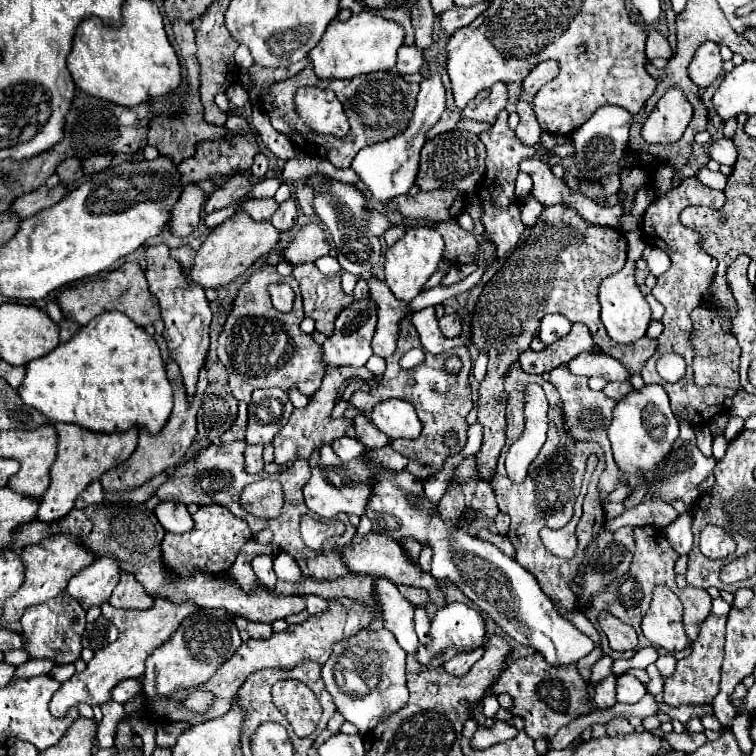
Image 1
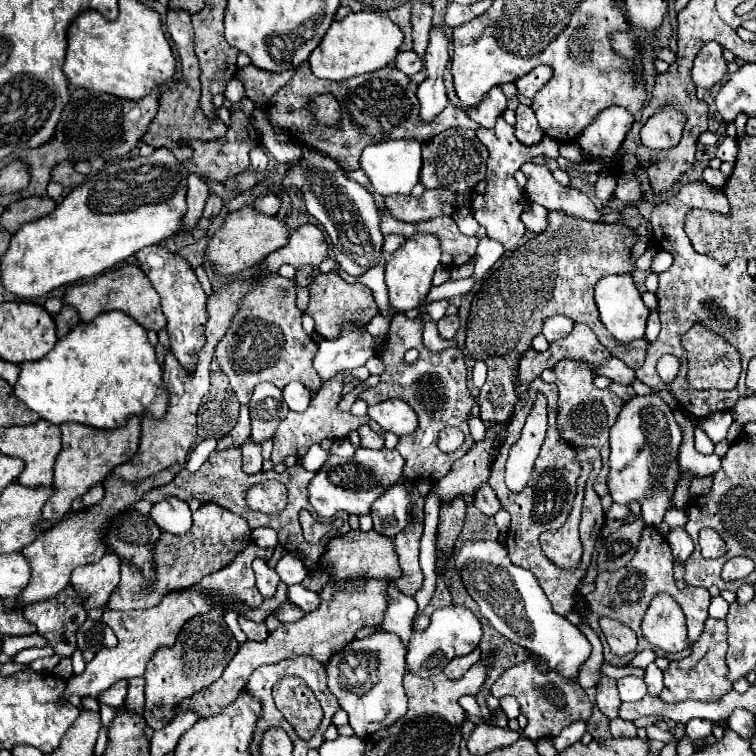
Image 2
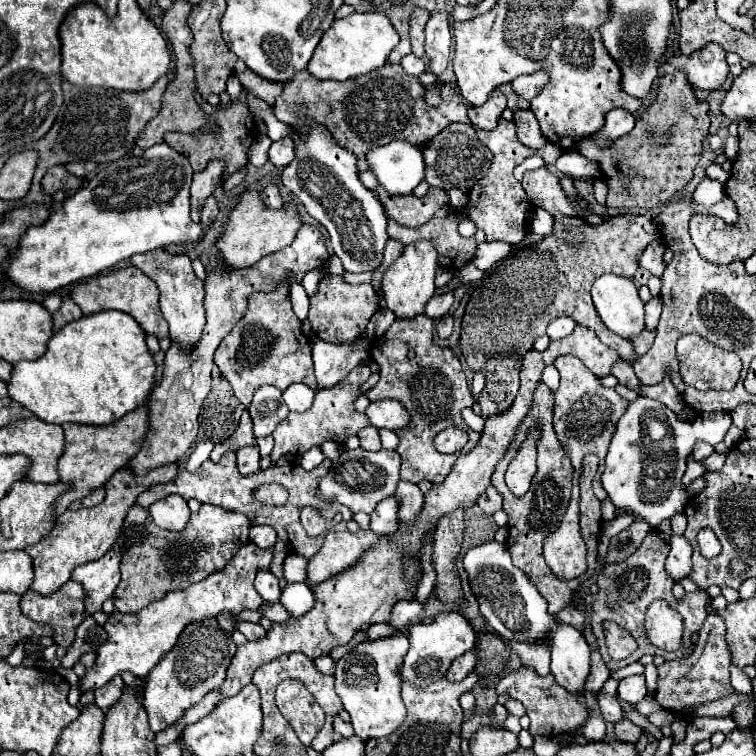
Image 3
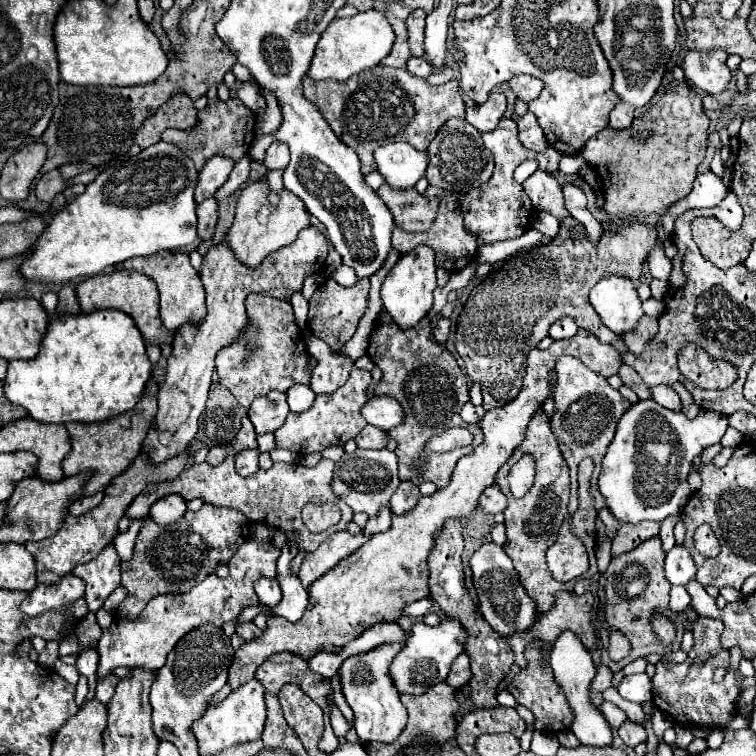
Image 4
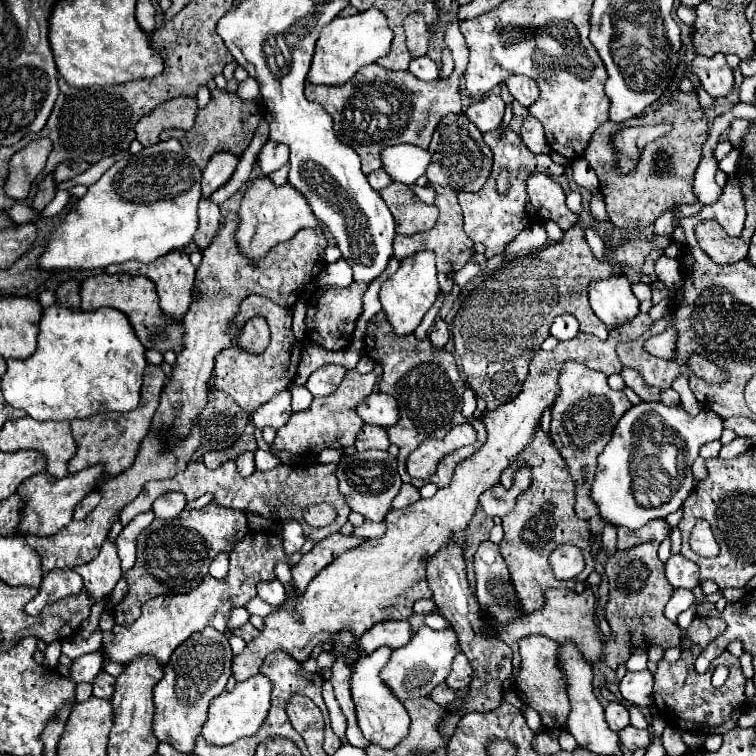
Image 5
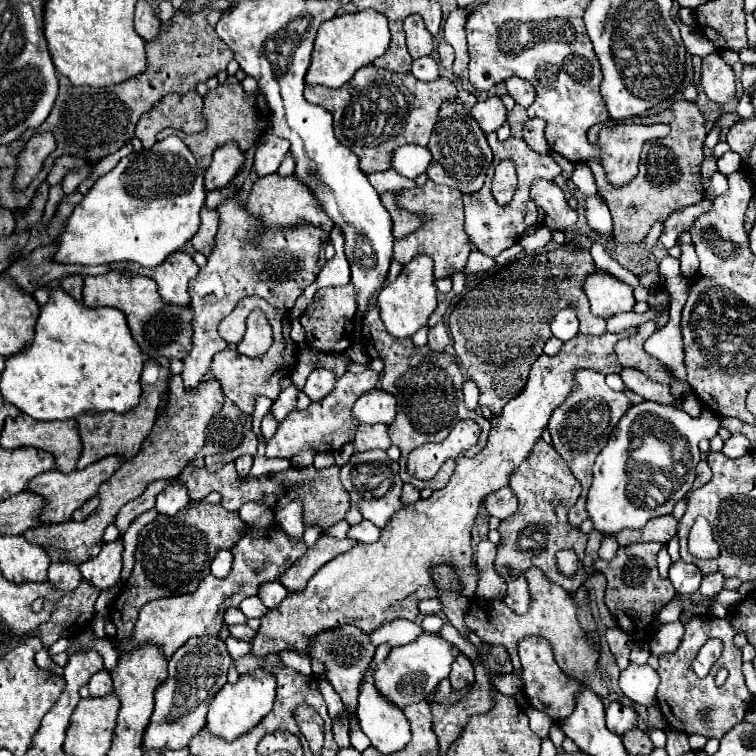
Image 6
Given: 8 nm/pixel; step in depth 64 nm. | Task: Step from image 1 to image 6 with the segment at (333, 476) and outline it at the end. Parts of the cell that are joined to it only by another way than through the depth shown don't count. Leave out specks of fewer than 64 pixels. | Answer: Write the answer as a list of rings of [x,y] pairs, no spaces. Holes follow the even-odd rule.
[[[368,450],[352,454],[352,458],[340,470],[340,480],[352,498],[352,506],[356,506],[366,520],[374,522],[380,528],[384,528],[390,516],[402,508],[400,502],[402,480],[398,476],[398,462],[390,460],[384,450]]]

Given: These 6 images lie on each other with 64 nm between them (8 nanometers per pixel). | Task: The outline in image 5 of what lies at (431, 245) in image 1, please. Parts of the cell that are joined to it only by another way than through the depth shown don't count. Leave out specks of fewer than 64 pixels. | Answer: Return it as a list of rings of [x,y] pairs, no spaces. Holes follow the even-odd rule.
[[[420,250],[400,262],[400,268],[382,284],[380,288],[380,302],[388,316],[388,322],[392,324],[394,332],[398,336],[410,334],[418,328],[424,314],[430,310],[430,306],[436,300],[436,294],[440,292],[438,280],[436,280],[436,264],[434,264],[434,252]]]

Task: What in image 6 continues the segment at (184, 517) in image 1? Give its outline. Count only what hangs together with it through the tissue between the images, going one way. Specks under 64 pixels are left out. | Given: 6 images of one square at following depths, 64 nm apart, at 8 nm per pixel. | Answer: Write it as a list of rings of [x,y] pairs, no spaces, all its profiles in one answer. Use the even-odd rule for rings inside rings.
[[[172,484],[168,488],[164,488],[164,492],[160,492],[160,496],[156,498],[156,510],[158,514],[164,516],[176,516],[182,508],[188,506],[188,494],[186,488],[182,488],[180,484]]]

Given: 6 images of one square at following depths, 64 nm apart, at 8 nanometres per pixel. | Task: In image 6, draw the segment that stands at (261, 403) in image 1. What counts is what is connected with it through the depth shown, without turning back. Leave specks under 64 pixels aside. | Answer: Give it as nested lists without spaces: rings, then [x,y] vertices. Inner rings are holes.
[[[288,386],[288,388],[282,390],[280,396],[272,402],[270,414],[274,416],[276,422],[284,422],[286,416],[294,410],[294,406],[296,406],[296,394],[298,394],[298,388],[296,388],[296,386]]]

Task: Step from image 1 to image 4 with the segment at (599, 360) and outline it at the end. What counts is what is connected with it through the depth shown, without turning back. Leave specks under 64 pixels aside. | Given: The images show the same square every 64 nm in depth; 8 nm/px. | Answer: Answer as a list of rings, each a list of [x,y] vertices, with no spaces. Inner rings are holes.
[[[622,364],[622,366],[620,366],[620,370],[618,370],[618,376],[622,378],[624,386],[632,388],[632,390],[638,394],[638,398],[640,398],[640,400],[650,398],[650,390],[648,390],[648,386],[644,384],[644,380],[638,376],[638,372],[636,372],[636,370],[632,370],[630,366]]]

